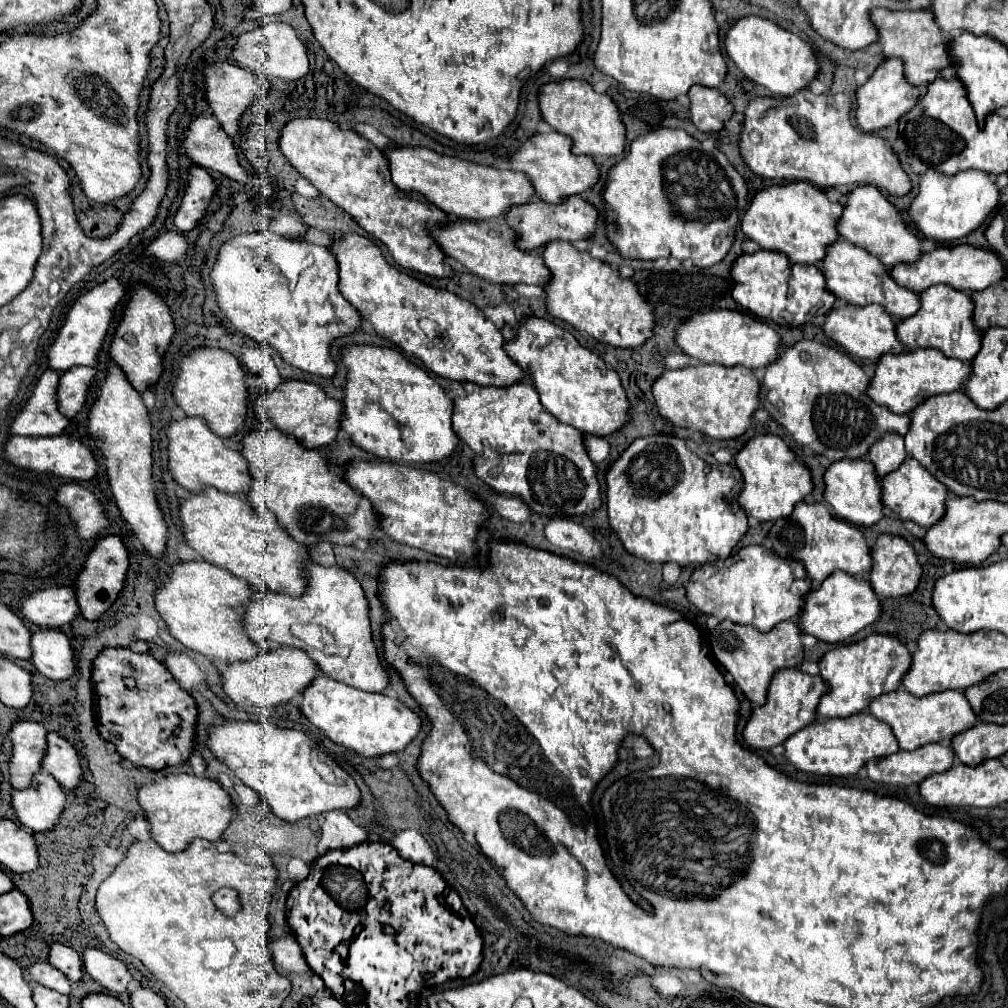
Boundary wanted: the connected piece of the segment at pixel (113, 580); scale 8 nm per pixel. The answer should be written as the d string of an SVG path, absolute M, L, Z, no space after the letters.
M109 535L95 545L95 549L89 553L89 557L85 561L85 571L81 571L81 575L77 577L77 583L75 583L77 593L79 593L81 613L85 619L99 619L113 605L113 601L117 599L117 595L123 589L127 569L129 569L129 553L127 553L127 547L121 537Z

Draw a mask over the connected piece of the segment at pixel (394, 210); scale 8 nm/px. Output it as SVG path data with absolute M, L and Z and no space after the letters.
M305 117L293 119L283 127L281 149L291 165L295 165L321 195L345 209L369 235L387 245L397 265L435 279L453 277L453 269L445 265L447 255L431 237L431 231L447 223L449 215L421 193L399 191L391 181L385 153L371 141L353 129L341 129L337 123Z

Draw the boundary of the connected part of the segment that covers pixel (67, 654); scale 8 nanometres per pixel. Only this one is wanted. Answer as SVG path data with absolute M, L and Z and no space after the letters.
M39 629L31 637L35 667L51 681L67 681L75 675L75 651L65 633Z

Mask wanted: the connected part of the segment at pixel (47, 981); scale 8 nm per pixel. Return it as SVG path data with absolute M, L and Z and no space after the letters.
M39 961L39 963L31 965L29 967L29 979L31 979L31 983L39 983L43 987L49 987L49 989L57 991L57 993L63 993L63 995L71 993L71 983L51 963Z

